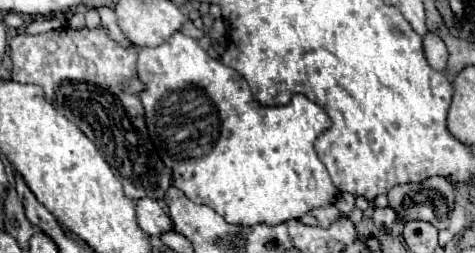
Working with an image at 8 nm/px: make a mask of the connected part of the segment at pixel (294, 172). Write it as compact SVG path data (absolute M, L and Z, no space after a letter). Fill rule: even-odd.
M178 31L172 35L172 37L164 42L161 46L156 48L140 48L140 56L138 56L138 76L140 80L146 84L146 90L144 94L140 94L142 98L142 104L146 108L146 124L150 128L150 136L152 136L152 142L156 146L156 150L160 152L160 158L166 166L172 168L174 172L174 186L178 190L182 190L192 202L196 204L204 204L204 206L210 206L214 212L218 212L228 224L236 224L236 226L254 226L254 224L268 224L268 226L276 226L276 224L282 224L282 222L288 222L292 218L302 218L304 214L308 214L310 210L314 208L320 208L320 206L330 206L334 204L336 196L338 196L338 190L336 186L332 184L330 180L330 174L326 170L326 166L320 162L316 150L314 150L314 142L316 138L320 138L330 126L330 116L314 102L310 102L304 94L294 94L292 100L286 104L286 106L274 106L274 108L262 108L256 104L256 100L252 98L250 94L250 88L246 84L246 80L232 68L220 64L218 60L210 58L194 38L190 36L184 36L181 31ZM172 94L180 94L180 102L176 104L182 104L182 106L174 106L174 108L168 108L164 106L166 98L170 98Z

